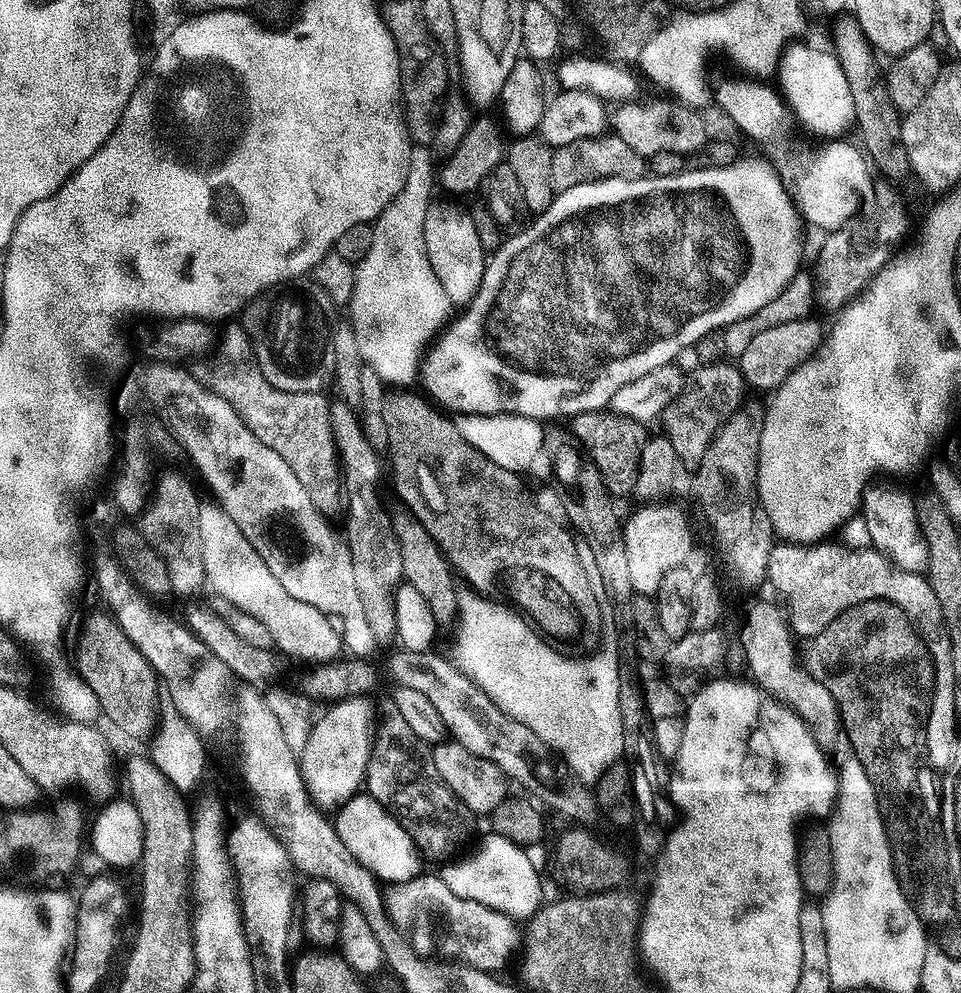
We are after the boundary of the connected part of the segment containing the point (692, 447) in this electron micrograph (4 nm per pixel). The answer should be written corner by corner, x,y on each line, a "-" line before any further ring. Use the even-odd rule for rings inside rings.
732,362
700,364
692,373
687,373
684,388
662,413
663,435
668,437
670,446
674,446
674,454
685,469
700,465
716,432
745,403
744,388
744,375

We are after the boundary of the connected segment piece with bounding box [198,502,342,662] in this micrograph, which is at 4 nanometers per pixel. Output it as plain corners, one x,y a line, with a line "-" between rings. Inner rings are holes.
219,502
211,503
201,503
198,510
198,534
202,542
202,566
207,587
262,622
270,632
273,645
285,657
292,656
296,662
304,656
335,661
342,652
342,636
337,625
323,612
310,606
310,602
298,602
298,598
292,598
282,582
270,574
270,566
262,562
262,554
258,554
246,534
238,530
238,522
226,514

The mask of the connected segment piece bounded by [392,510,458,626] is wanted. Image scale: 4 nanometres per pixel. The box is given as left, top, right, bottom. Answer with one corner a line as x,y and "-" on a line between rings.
401,510
400,513
395,513
392,516
392,525
400,543
404,580
410,586
414,586
414,590
418,590
422,598
426,598
428,605
432,607
437,625
444,626
448,623
451,625
458,616
458,591
456,592
455,578
457,577
454,575
452,565
448,562
447,555
441,552
440,545
411,512

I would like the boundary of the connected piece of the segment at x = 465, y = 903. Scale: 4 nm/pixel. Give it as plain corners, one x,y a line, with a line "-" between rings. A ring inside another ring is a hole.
421,874
406,882
388,884
383,893
384,910
393,926
407,937
419,956
443,958
496,974
511,958
512,951
521,947
522,932
516,929
517,921
513,917
490,910
490,906
482,906
482,902
458,898
439,875

